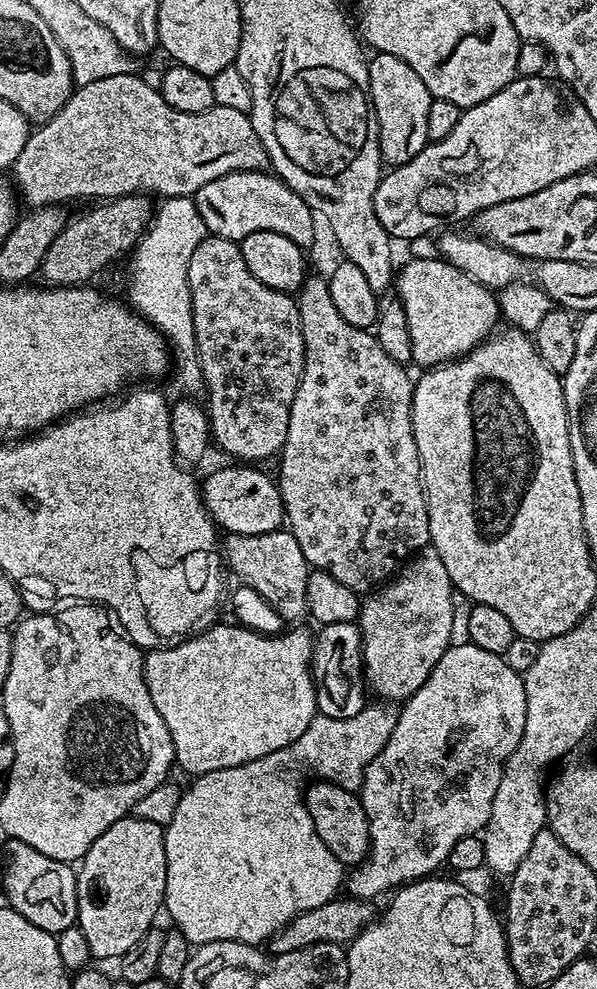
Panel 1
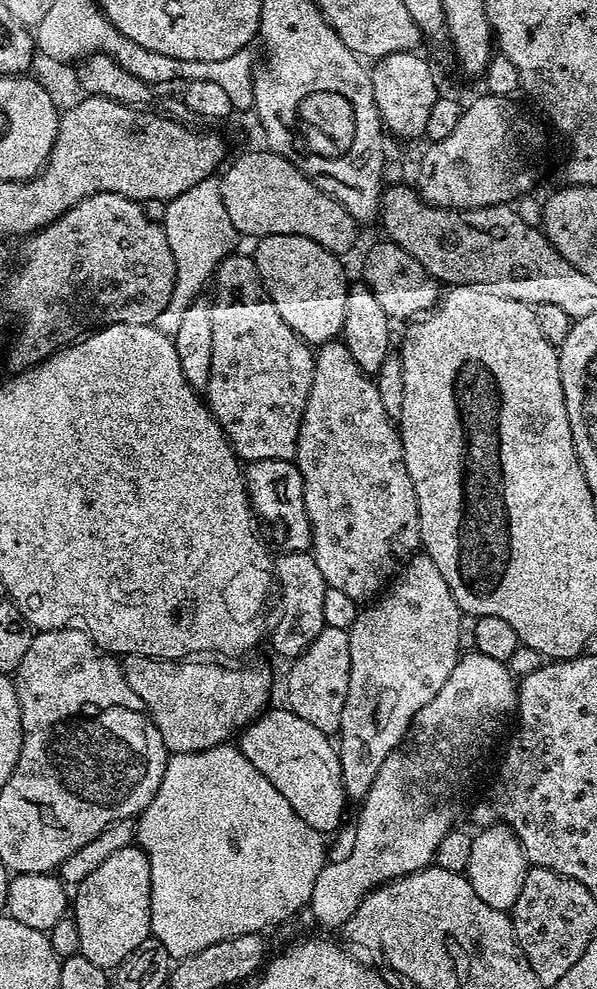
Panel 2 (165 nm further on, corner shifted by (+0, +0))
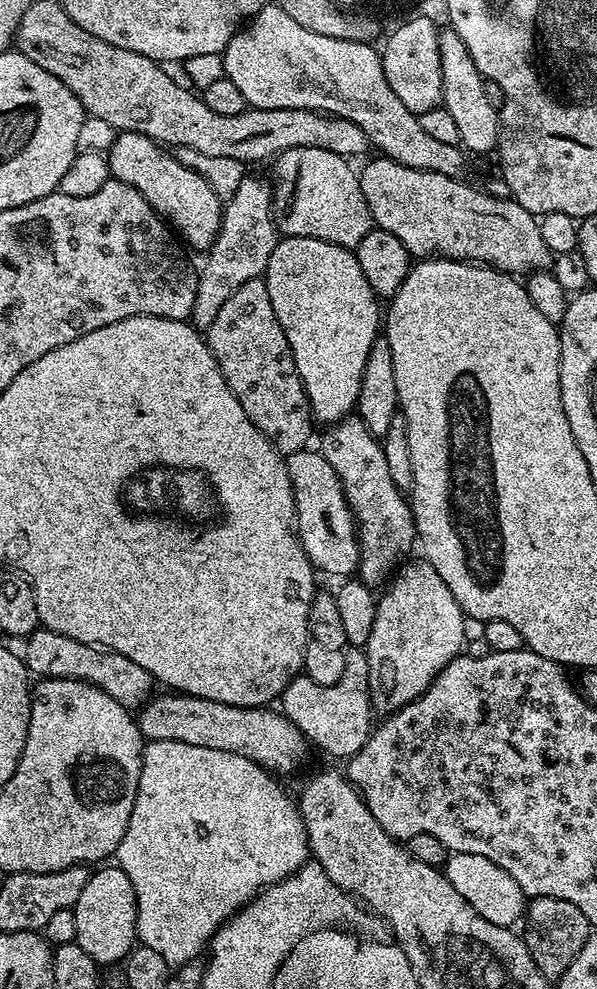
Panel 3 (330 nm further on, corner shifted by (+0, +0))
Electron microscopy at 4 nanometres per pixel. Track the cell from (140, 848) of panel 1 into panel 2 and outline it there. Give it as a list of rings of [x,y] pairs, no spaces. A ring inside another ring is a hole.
[[[139,846],[114,850],[94,874],[86,874],[82,883],[74,888],[74,917],[81,943],[79,955],[90,958],[94,966],[105,970],[116,970],[125,958],[152,935],[150,926],[150,862]]]

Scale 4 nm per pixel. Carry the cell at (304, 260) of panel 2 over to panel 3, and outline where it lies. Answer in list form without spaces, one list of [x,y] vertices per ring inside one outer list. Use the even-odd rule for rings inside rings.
[[[284,236],[277,239],[262,279],[270,290],[274,314],[278,314],[278,322],[294,354],[294,366],[302,378],[313,417],[319,423],[321,420],[324,426],[339,424],[353,415],[358,390],[362,390],[366,358],[382,332],[382,304],[370,282],[366,282],[366,274],[362,274],[362,266],[358,266],[355,251],[318,238]]]

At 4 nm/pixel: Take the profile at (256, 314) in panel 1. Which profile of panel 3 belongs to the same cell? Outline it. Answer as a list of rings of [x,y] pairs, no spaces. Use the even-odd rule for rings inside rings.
[[[263,279],[242,282],[242,286],[238,286],[238,290],[234,290],[234,294],[230,294],[230,298],[226,298],[226,302],[222,302],[222,310],[218,310],[218,318],[214,318],[214,322],[206,330],[206,339],[208,349],[214,354],[218,366],[226,378],[226,386],[230,386],[230,390],[234,390],[234,398],[238,398],[238,402],[242,402],[242,410],[246,410],[246,418],[250,418],[250,422],[254,422],[254,426],[258,426],[258,430],[262,430],[262,434],[265,438],[267,438],[271,444],[276,445],[277,452],[287,454],[290,452],[305,451],[305,449],[309,447],[308,439],[312,436],[312,424],[314,425],[312,407],[308,401],[306,390],[302,386],[302,378],[294,366],[294,354],[290,350],[290,346],[286,342],[286,334],[278,322],[278,314],[274,314],[274,306],[270,302],[270,290],[265,286]]]

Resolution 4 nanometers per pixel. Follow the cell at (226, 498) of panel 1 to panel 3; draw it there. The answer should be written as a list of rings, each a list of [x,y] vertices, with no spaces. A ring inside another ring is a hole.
[[[319,450],[287,453],[286,463],[296,507],[294,531],[312,567],[323,575],[325,572],[328,576],[351,577],[360,567],[360,542],[356,521],[348,506],[348,499],[344,496],[344,487],[340,485],[338,474],[334,474],[334,466],[326,462],[324,453]]]

